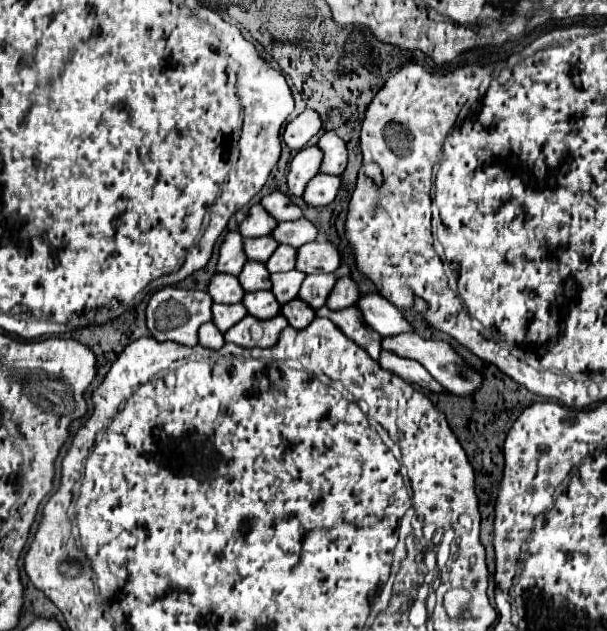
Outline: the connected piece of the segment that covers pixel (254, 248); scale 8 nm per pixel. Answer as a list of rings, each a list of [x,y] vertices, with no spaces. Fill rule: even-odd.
[[[259,236],[259,238],[245,238],[243,240],[247,260],[255,260],[255,262],[267,262],[267,258],[271,256],[271,252],[275,252],[277,246],[279,244],[271,236]]]

